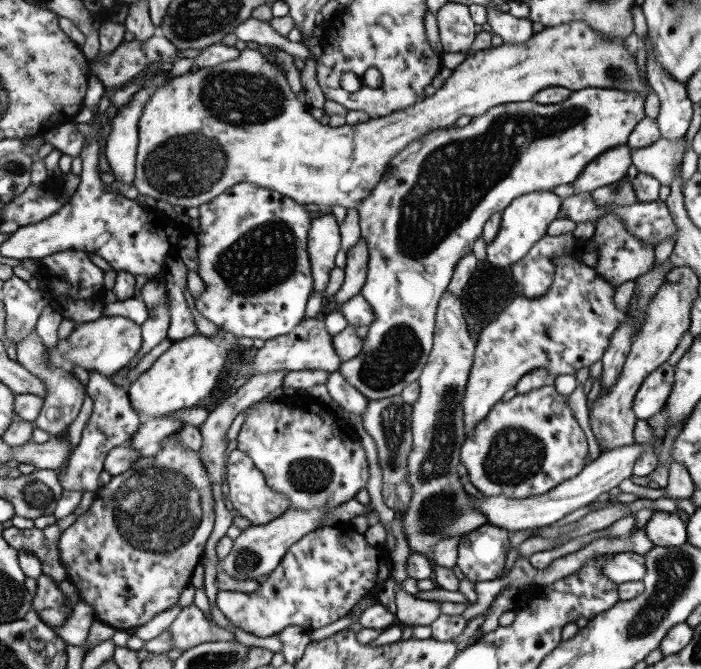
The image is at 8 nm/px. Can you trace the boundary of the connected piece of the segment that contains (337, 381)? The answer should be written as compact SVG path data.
M338 370L329 372L325 381L327 392L332 400L338 406L341 406L345 412L352 412L360 415L366 409L368 399L360 392L357 392L344 378Z

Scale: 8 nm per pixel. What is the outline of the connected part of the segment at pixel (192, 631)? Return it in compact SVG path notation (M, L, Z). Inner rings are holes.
M193 603L183 607L167 628L171 634L169 650L187 651L203 642L233 642L231 632L210 624Z

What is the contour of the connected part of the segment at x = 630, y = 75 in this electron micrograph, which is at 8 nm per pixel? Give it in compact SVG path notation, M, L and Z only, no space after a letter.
M571 20L569 24L559 24L559 26L551 26L544 28L541 32L533 34L529 40L518 43L518 44L506 44L502 43L497 47L490 47L489 49L478 51L473 55L464 59L459 67L451 70L451 75L443 82L443 85L435 90L432 96L427 96L423 101L419 103L407 106L403 110L392 112L387 116L368 119L365 122L347 125L344 123L343 126L331 127L328 124L323 125L319 121L313 119L309 114L309 107L304 102L303 94L293 94L290 87L288 86L284 75L281 75L278 66L273 67L263 54L260 54L255 49L250 49L248 46L240 46L239 57L235 60L221 63L211 69L198 69L195 72L187 72L186 74L173 77L165 85L157 87L157 91L151 93L151 97L147 99L147 103L144 103L141 116L138 120L137 127L137 147L134 165L134 181L132 184L136 188L138 194L141 196L151 196L156 201L165 200L171 206L181 206L184 210L191 208L191 206L198 207L200 204L206 203L211 200L214 196L220 195L225 192L230 186L237 183L251 183L266 188L275 192L279 192L283 196L288 196L291 200L294 200L297 204L317 204L321 208L331 207L334 204L337 206L343 206L343 208L355 209L359 201L363 197L368 196L368 192L377 184L380 176L387 168L389 160L399 154L403 148L407 148L407 143L415 140L418 136L423 133L429 132L433 129L445 128L454 124L455 120L459 116L470 116L475 118L487 111L488 108L497 106L503 103L515 103L515 102L526 102L531 101L531 98L535 93L543 91L543 88L548 87L560 87L567 88L569 91L579 91L585 88L605 88L613 91L625 91L629 93L639 93L645 100L647 96L647 88L643 86L641 82L641 74L637 70L637 64L635 64L635 58L631 57L631 54L625 50L621 40L607 40L605 36L601 36L599 32L591 28L587 28L585 22L581 20Z

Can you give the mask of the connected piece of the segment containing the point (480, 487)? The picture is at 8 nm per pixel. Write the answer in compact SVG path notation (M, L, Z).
M545 385L541 388L534 388L525 394L516 394L507 401L499 401L495 403L489 412L472 428L469 435L465 435L463 444L460 448L459 463L463 463L466 474L464 479L468 481L481 493L482 496L491 497L496 495L502 495L508 498L515 499L527 499L538 495L545 495L545 492L551 490L554 486L557 486L561 481L567 480L572 476L575 476L583 468L583 458L587 455L587 442L583 435L583 431L567 405L567 396L561 395L555 391L553 385Z

